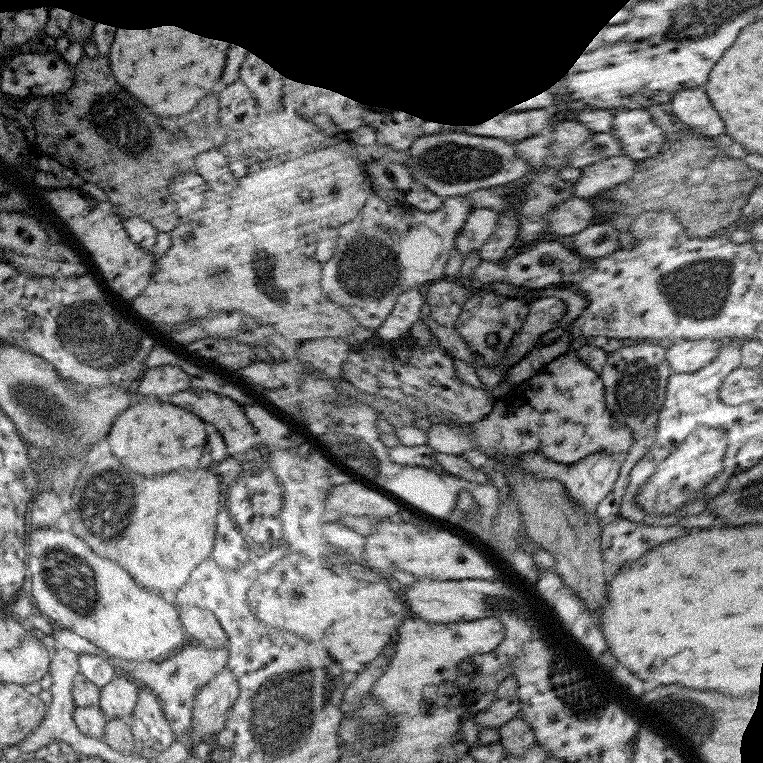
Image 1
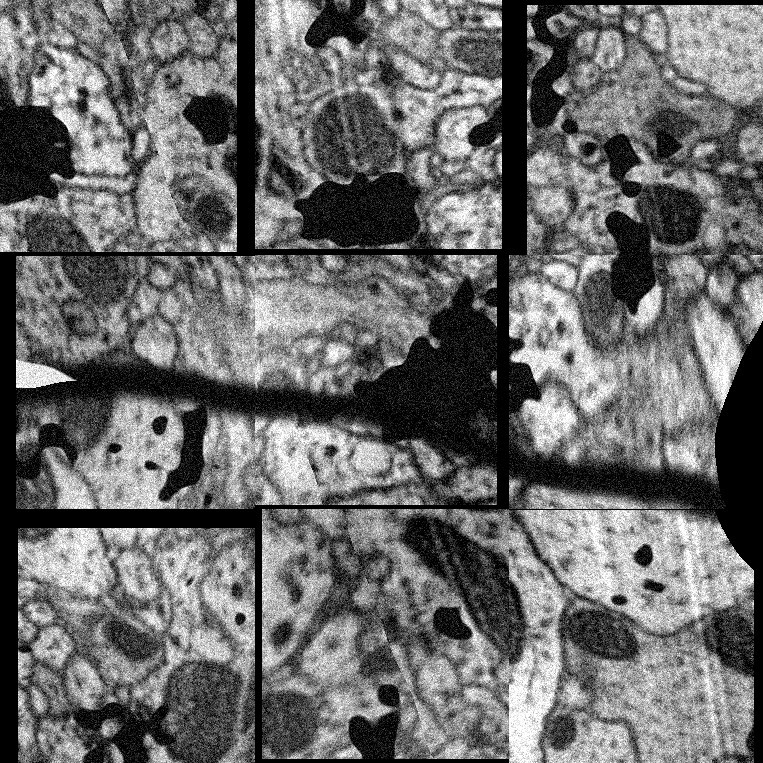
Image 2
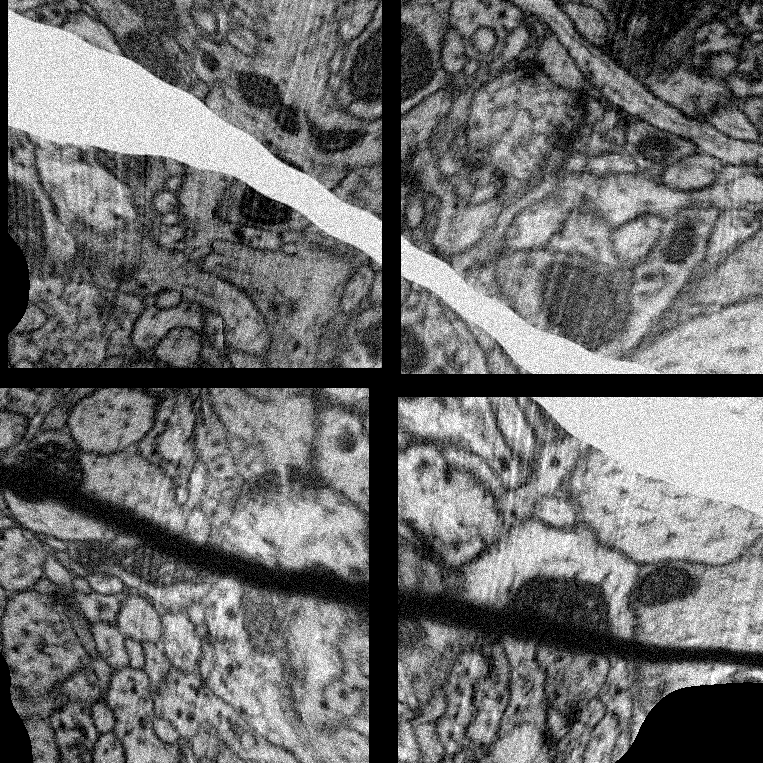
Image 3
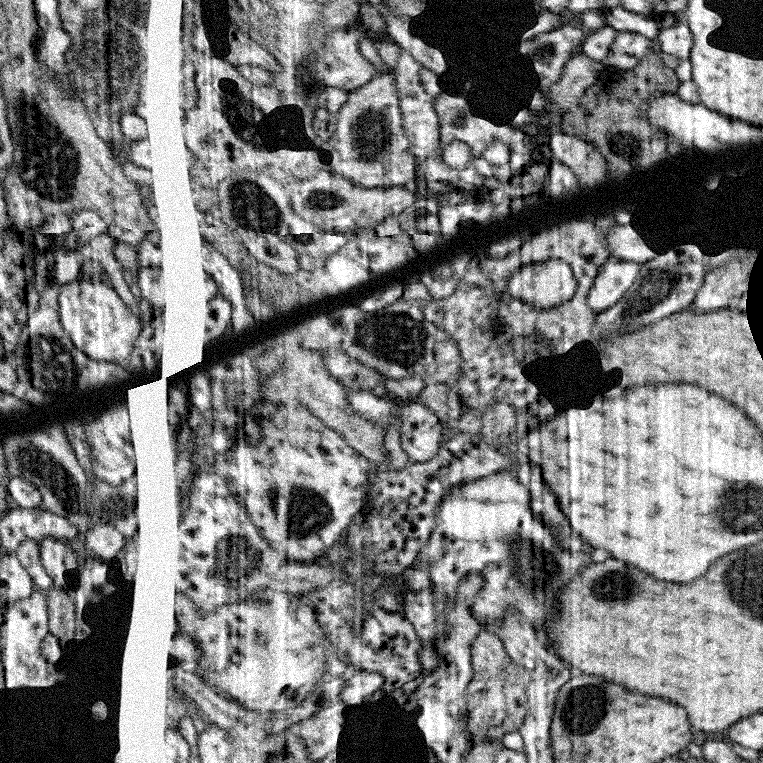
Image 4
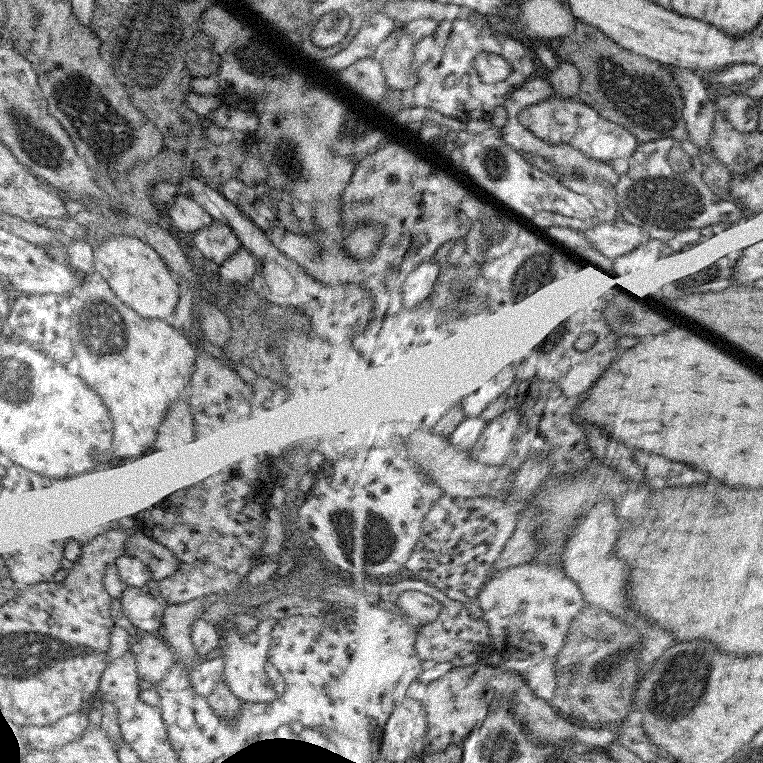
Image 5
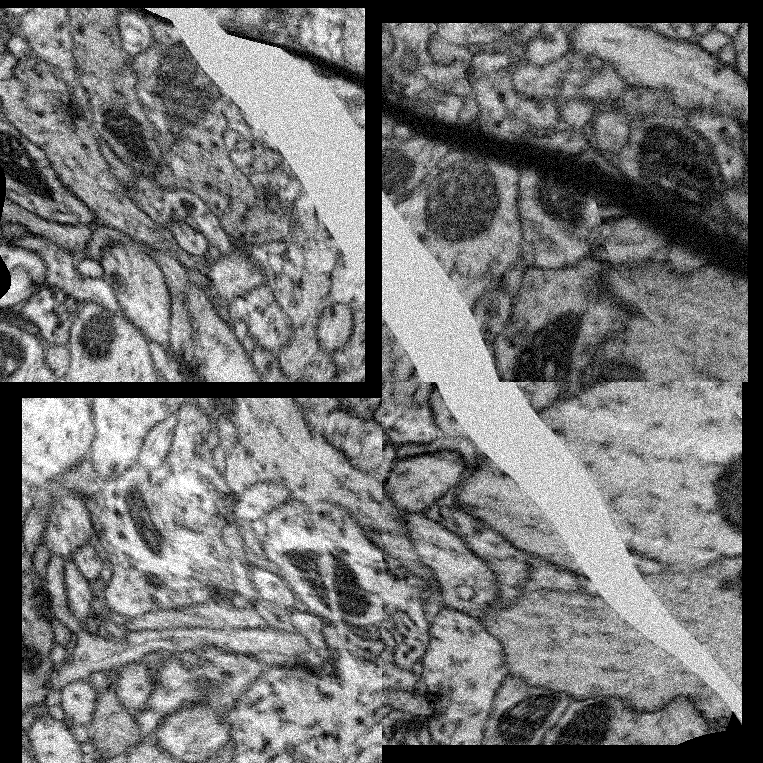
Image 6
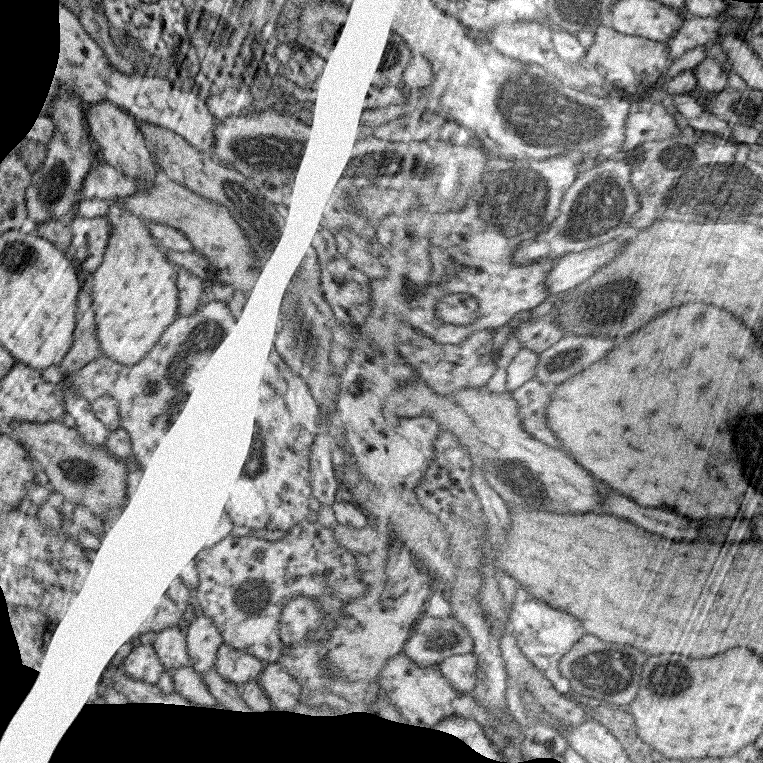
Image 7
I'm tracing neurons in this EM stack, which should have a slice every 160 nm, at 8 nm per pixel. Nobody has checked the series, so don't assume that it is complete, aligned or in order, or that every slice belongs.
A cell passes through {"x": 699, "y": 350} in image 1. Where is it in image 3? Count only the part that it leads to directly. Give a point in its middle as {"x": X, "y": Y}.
{"x": 699, "y": 171}

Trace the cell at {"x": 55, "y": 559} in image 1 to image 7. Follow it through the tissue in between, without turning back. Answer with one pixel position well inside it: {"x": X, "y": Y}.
{"x": 24, "y": 289}

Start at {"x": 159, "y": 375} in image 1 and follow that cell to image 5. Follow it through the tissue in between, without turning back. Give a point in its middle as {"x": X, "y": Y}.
{"x": 218, "y": 241}

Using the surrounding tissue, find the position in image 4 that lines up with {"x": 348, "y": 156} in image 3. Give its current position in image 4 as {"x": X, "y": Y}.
{"x": 329, "y": 216}

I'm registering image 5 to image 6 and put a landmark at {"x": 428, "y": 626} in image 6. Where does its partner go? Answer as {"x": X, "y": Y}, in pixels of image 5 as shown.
{"x": 491, "y": 583}

